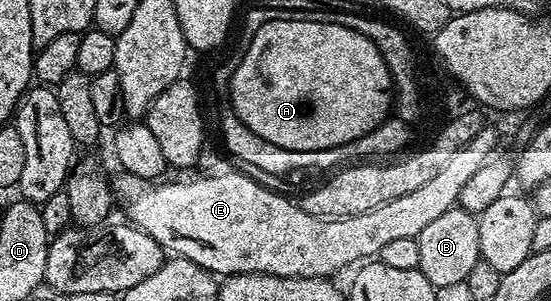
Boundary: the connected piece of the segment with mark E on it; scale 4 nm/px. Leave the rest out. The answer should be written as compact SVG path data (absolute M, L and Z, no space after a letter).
M485 125L465 149L457 149L457 153L443 166L437 177L421 185L421 189L413 189L413 193L405 193L405 197L397 197L385 205L377 205L369 213L361 213L344 219L322 219L313 217L313 213L305 213L298 202L286 199L267 187L262 187L255 179L242 175L239 171L227 171L224 175L207 175L204 179L187 179L184 183L163 183L133 177L119 173L116 179L110 180L114 198L123 206L123 211L134 226L140 227L153 241L163 246L164 252L172 256L188 259L201 269L211 272L216 277L229 275L276 275L277 277L314 277L326 279L335 277L338 271L346 269L350 263L371 261L378 256L389 241L401 237L418 239L421 229L428 227L436 217L441 217L459 202L461 189L465 189L469 177L477 173L496 154L495 131L491 125Z

